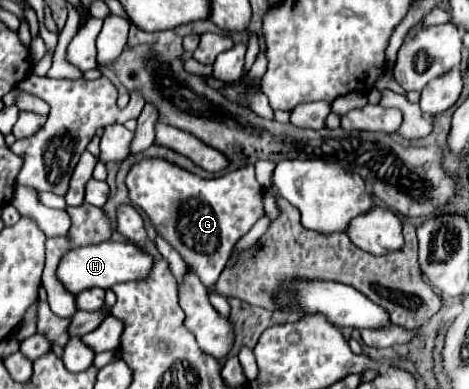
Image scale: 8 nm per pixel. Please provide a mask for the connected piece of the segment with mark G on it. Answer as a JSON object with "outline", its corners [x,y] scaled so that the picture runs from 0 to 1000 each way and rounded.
{"outline":[[[309,406],[267,458],[279,519],[313,545],[348,612],[420,694],[446,740],[463,725],[501,627],[561,555],[561,483],[544,463],[539,427],[522,422],[467,458],[424,458],[356,411]]]}

